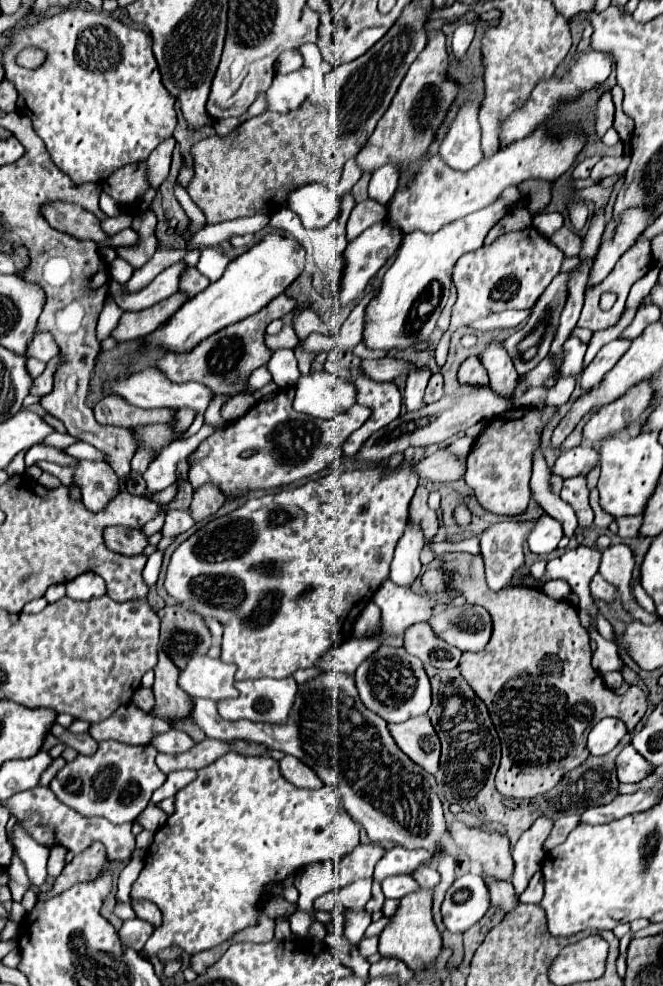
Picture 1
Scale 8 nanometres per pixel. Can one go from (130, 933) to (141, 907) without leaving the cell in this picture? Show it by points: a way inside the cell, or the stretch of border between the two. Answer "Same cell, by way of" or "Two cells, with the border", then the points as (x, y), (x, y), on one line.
Two cells, with the border (136, 916), (139, 919), (144, 919), (145, 921), (148, 921), (149, 923), (152, 923), (154, 926), (156, 926)

